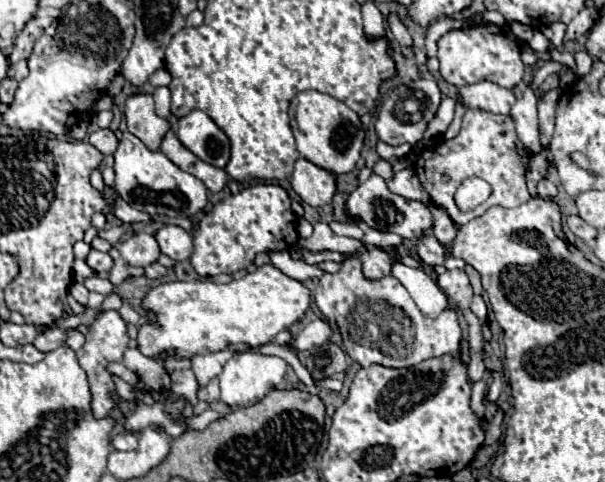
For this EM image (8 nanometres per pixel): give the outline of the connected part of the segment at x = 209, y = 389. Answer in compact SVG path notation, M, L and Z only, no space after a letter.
M213 378L207 386L203 386L203 388L199 390L199 398L207 400L207 402L213 402L215 398L219 398L219 380Z

